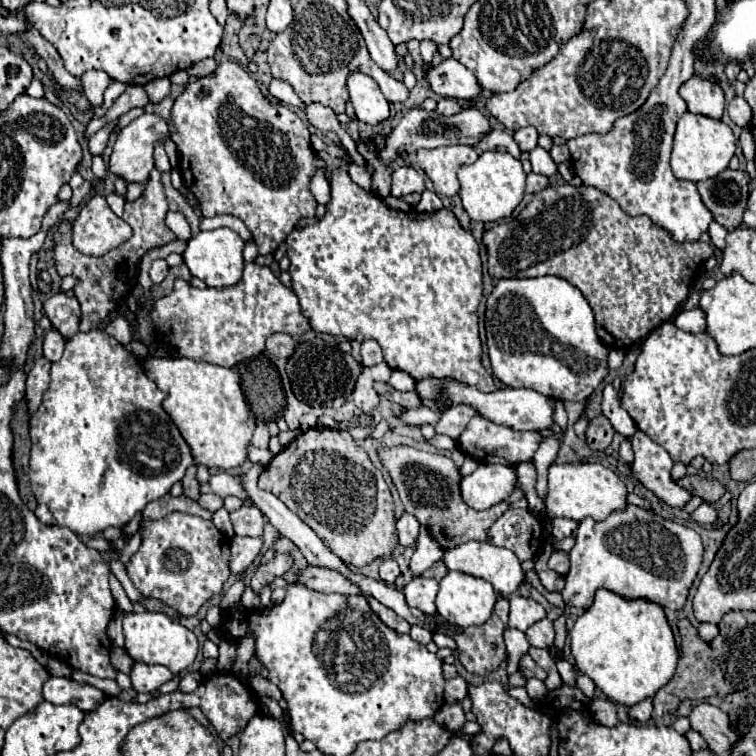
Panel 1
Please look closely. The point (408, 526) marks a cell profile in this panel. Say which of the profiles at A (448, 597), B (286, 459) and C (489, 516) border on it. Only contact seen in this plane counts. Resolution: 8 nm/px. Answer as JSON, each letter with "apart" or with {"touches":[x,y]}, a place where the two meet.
{"A":"apart","B":{"touches":[397,531]},"C":{"touches":[414,516]}}

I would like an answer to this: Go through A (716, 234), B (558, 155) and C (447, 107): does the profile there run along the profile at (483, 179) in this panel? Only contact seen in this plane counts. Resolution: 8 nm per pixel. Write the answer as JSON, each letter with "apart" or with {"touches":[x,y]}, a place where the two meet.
{"A":"apart","B":"apart","C":"apart"}

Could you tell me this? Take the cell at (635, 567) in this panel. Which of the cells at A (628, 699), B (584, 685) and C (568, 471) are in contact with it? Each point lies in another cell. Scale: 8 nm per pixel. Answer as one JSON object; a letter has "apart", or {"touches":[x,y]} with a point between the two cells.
{"A":{"touches":[624,597]},"B":"apart","C":{"touches":[603,519]}}

